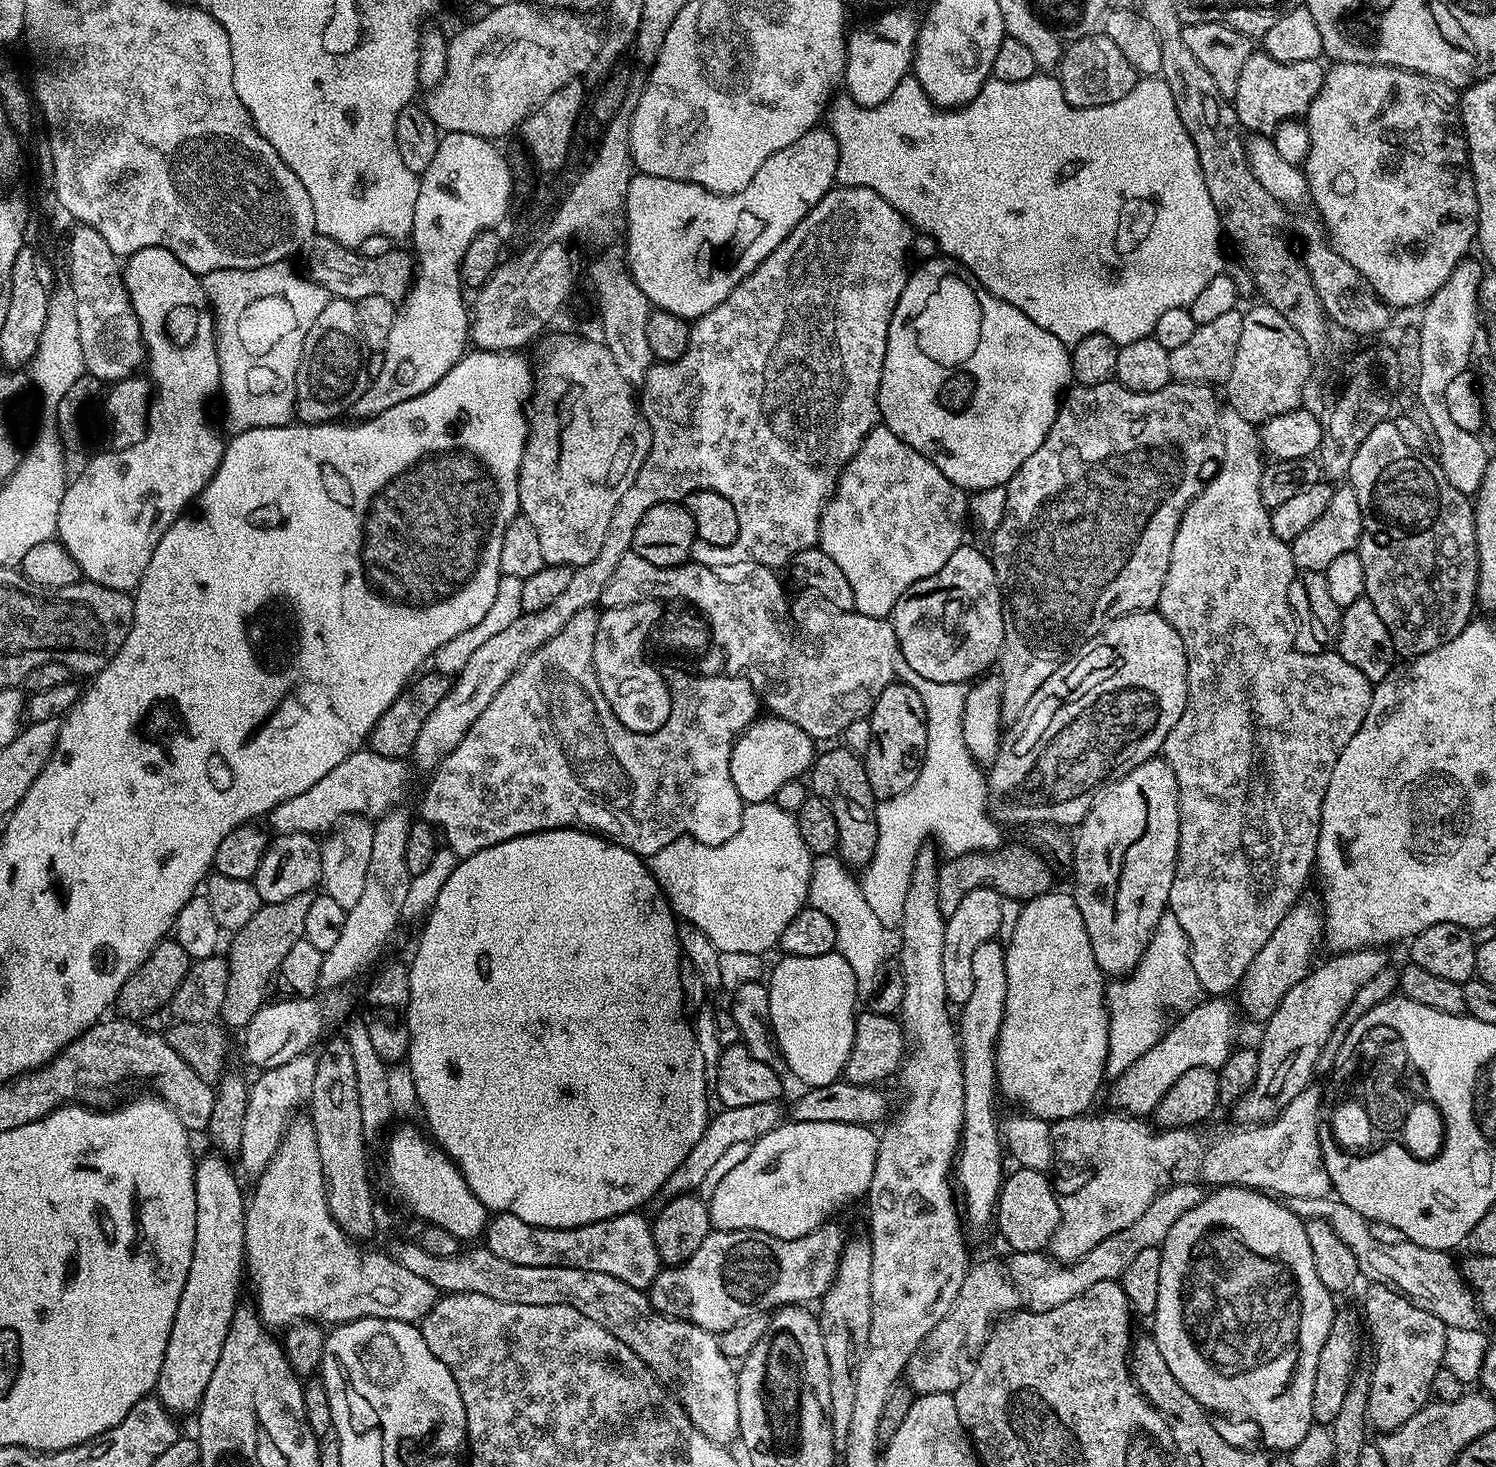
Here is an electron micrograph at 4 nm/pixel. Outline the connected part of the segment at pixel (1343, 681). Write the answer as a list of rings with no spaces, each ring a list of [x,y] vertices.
[[[1225,407],[1221,411],[1220,429],[1222,430],[1222,442],[1224,443],[1224,459],[1220,461],[1220,468],[1216,471],[1216,477],[1205,483],[1203,490],[1188,503],[1186,510],[1182,514],[1180,525],[1178,526],[1178,534],[1174,534],[1174,550],[1170,554],[1170,570],[1166,570],[1166,582],[1162,582],[1162,594],[1160,595],[1158,605],[1160,615],[1166,618],[1166,622],[1170,622],[1170,626],[1174,626],[1174,630],[1178,630],[1178,638],[1182,638],[1182,646],[1186,650],[1186,658],[1188,659],[1188,701],[1186,702],[1186,710],[1182,710],[1182,718],[1178,718],[1178,722],[1174,722],[1174,730],[1170,730],[1170,734],[1166,734],[1166,742],[1162,749],[1163,759],[1167,760],[1168,765],[1174,770],[1174,778],[1178,782],[1178,798],[1180,799],[1178,858],[1176,859],[1176,869],[1174,870],[1174,882],[1170,886],[1167,911],[1172,912],[1178,918],[1179,925],[1186,932],[1186,938],[1189,939],[1189,946],[1191,948],[1190,961],[1193,963],[1195,973],[1198,974],[1198,981],[1201,982],[1202,990],[1212,998],[1224,998],[1239,989],[1240,980],[1246,974],[1250,962],[1254,962],[1254,956],[1258,954],[1258,950],[1262,950],[1262,946],[1266,946],[1266,942],[1274,934],[1274,930],[1278,930],[1278,924],[1282,922],[1282,918],[1286,918],[1289,910],[1305,895],[1304,887],[1308,884],[1308,875],[1310,877],[1313,875],[1316,866],[1318,834],[1320,833],[1320,823],[1322,822],[1322,802],[1326,798],[1326,786],[1330,786],[1330,774],[1334,774],[1334,762],[1338,762],[1338,754],[1342,754],[1346,742],[1350,742],[1350,738],[1354,738],[1354,734],[1358,734],[1358,726],[1362,726],[1362,718],[1366,718],[1366,710],[1370,710],[1370,698],[1372,697],[1372,689],[1374,687],[1373,681],[1368,680],[1366,674],[1362,674],[1362,670],[1350,666],[1350,662],[1346,662],[1346,658],[1342,658],[1339,652],[1335,650],[1325,651],[1328,652],[1325,656],[1315,656],[1312,652],[1299,652],[1296,649],[1296,616],[1292,613],[1292,600],[1288,595],[1292,592],[1292,584],[1294,588],[1298,569],[1292,557],[1289,541],[1278,538],[1274,534],[1274,529],[1270,526],[1271,511],[1262,502],[1260,483],[1262,482],[1265,461],[1263,459],[1260,460],[1260,456],[1262,457],[1260,433],[1257,425],[1246,422],[1246,418],[1242,418],[1242,414],[1238,414],[1230,407]]]

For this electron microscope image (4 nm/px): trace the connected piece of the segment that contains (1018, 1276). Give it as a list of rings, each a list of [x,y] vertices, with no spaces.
[[[1199,1183],[1174,1184],[1165,1187],[1160,1195],[1154,1198],[1154,1202],[1150,1202],[1146,1214],[1142,1214],[1138,1222],[1130,1222],[1130,1226],[1126,1226],[1126,1230],[1118,1230],[1118,1234],[1110,1234],[1106,1242],[1098,1242],[1094,1250],[1090,1250],[1072,1264],[1061,1264],[1043,1251],[1012,1252],[1009,1260],[1006,1260],[1007,1273],[1019,1289],[1027,1311],[1054,1310],[1054,1306],[1063,1306],[1070,1302],[1070,1298],[1082,1294],[1082,1290],[1090,1290],[1090,1286],[1096,1285],[1097,1282],[1119,1281],[1126,1266],[1130,1266],[1130,1262],[1142,1250],[1160,1248],[1166,1234],[1170,1234],[1170,1226],[1174,1226],[1178,1218],[1194,1210],[1194,1206],[1202,1203],[1206,1195],[1205,1189]]]

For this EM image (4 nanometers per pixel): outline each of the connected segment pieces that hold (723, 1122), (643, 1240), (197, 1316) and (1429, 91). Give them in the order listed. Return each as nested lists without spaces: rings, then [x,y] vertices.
[[[777,1101],[754,1102],[754,1106],[734,1106],[733,1108],[724,1108],[720,1113],[713,1115],[709,1119],[706,1130],[698,1142],[694,1142],[694,1150],[686,1154],[686,1159],[682,1161],[682,1166],[670,1174],[670,1178],[664,1183],[662,1189],[665,1197],[682,1196],[685,1194],[695,1193],[702,1186],[702,1178],[706,1178],[710,1166],[722,1158],[725,1150],[730,1150],[730,1146],[735,1146],[738,1142],[746,1142],[752,1145],[755,1140],[770,1134],[782,1122],[780,1116],[781,1105]]]
[[[633,1210],[624,1212],[621,1216],[606,1218],[598,1222],[590,1222],[589,1224],[574,1226],[573,1228],[543,1228],[542,1226],[534,1226],[533,1224],[522,1222],[522,1218],[518,1218],[513,1212],[497,1212],[489,1219],[488,1226],[482,1233],[482,1244],[483,1247],[490,1250],[490,1254],[498,1254],[498,1258],[506,1258],[506,1262],[518,1262],[518,1266],[570,1266],[574,1270],[598,1270],[598,1274],[610,1274],[610,1278],[618,1278],[622,1282],[626,1282],[626,1286],[646,1290],[660,1273],[662,1265],[660,1263],[658,1248],[654,1246],[654,1234],[652,1233],[652,1225],[649,1217],[639,1216],[640,1214],[639,1211]]]
[[[211,1155],[195,1161],[194,1258],[190,1258],[190,1274],[186,1274],[186,1286],[182,1286],[182,1298],[178,1298],[178,1314],[174,1314],[170,1342],[166,1342],[166,1358],[162,1358],[162,1370],[154,1389],[156,1399],[173,1414],[195,1413],[199,1409],[238,1307],[236,1299],[240,1296],[240,1279],[243,1281],[246,1276],[246,1192],[240,1189],[237,1173],[234,1168],[232,1173],[228,1165],[231,1163],[225,1162],[219,1155]]]
[[[1333,63],[1331,67],[1325,71],[1322,90],[1318,90],[1306,113],[1310,150],[1304,159],[1302,171],[1308,179],[1311,207],[1316,207],[1315,215],[1332,241],[1332,247],[1342,258],[1346,258],[1346,262],[1350,262],[1350,266],[1354,266],[1354,270],[1358,270],[1358,274],[1362,274],[1362,278],[1370,281],[1373,290],[1389,309],[1423,305],[1443,286],[1446,278],[1450,278],[1460,261],[1469,255],[1468,247],[1471,244],[1473,247],[1478,236],[1480,211],[1476,201],[1476,184],[1472,180],[1472,165],[1468,162],[1468,139],[1464,136],[1464,125],[1460,123],[1460,96],[1451,84],[1389,64]]]

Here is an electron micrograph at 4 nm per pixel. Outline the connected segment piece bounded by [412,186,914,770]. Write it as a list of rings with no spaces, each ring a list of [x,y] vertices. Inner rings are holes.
[[[834,186],[821,198],[818,206],[810,209],[806,218],[802,218],[802,222],[798,222],[798,226],[794,226],[794,230],[786,234],[784,241],[723,302],[695,320],[691,325],[692,333],[690,342],[686,346],[686,354],[682,354],[682,358],[671,362],[653,363],[644,383],[638,388],[638,403],[652,431],[652,445],[643,466],[638,470],[635,482],[630,486],[630,490],[626,490],[626,494],[622,494],[614,510],[614,518],[610,518],[610,530],[606,530],[606,538],[602,542],[602,550],[598,550],[598,558],[594,558],[594,562],[586,562],[586,566],[575,569],[570,578],[570,586],[566,586],[566,591],[555,602],[550,602],[546,610],[525,612],[518,618],[514,618],[514,622],[510,622],[506,630],[494,634],[470,657],[470,662],[466,662],[464,669],[452,680],[452,689],[446,694],[446,698],[442,698],[442,702],[438,702],[434,710],[430,710],[430,718],[426,718],[422,730],[418,730],[418,742],[412,751],[418,767],[428,768],[427,770],[436,769],[441,760],[455,750],[458,742],[466,738],[470,726],[478,722],[478,714],[482,714],[482,710],[486,710],[486,706],[494,702],[494,694],[498,694],[498,690],[502,690],[505,682],[515,672],[519,672],[521,664],[529,654],[537,652],[546,642],[550,642],[550,638],[558,635],[562,626],[566,626],[566,622],[574,618],[574,614],[593,607],[599,601],[602,590],[606,590],[606,582],[610,582],[614,570],[618,567],[618,562],[622,562],[622,558],[630,551],[634,530],[638,530],[638,522],[642,522],[642,514],[646,514],[650,506],[680,502],[691,492],[698,490],[714,490],[722,494],[722,498],[730,498],[734,510],[738,513],[738,538],[730,546],[711,549],[710,555],[713,560],[711,563],[716,566],[761,564],[764,567],[761,569],[764,570],[780,570],[776,568],[782,567],[783,564],[784,567],[791,565],[792,559],[802,550],[817,547],[820,519],[824,513],[824,507],[828,505],[828,499],[836,493],[836,483],[840,481],[842,470],[850,462],[850,458],[854,458],[854,454],[862,446],[870,430],[881,423],[878,386],[882,382],[882,366],[886,362],[886,338],[890,330],[890,318],[898,306],[898,298],[902,298],[902,290],[910,275],[908,260],[910,261],[913,237],[914,229],[908,219],[898,210],[894,210],[894,206],[890,206],[890,202],[882,198],[882,194],[869,188]]]

